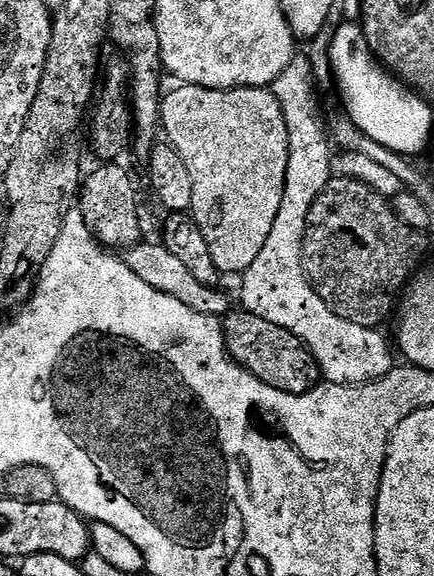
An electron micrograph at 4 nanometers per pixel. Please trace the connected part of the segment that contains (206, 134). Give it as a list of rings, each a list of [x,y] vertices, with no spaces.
[[[180,84],[162,98],[163,124],[162,132],[166,140],[185,159],[185,167],[189,167],[189,179],[193,179],[193,203],[189,210],[197,227],[201,227],[201,235],[205,235],[205,243],[209,243],[209,255],[213,255],[213,263],[220,274],[235,273],[241,275],[261,255],[261,247],[265,247],[265,239],[269,239],[269,231],[273,231],[273,222],[277,219],[277,211],[281,211],[281,199],[285,193],[285,175],[289,167],[289,131],[285,123],[285,115],[281,111],[281,103],[277,103],[274,92],[270,88],[262,89],[206,89],[200,85]]]

